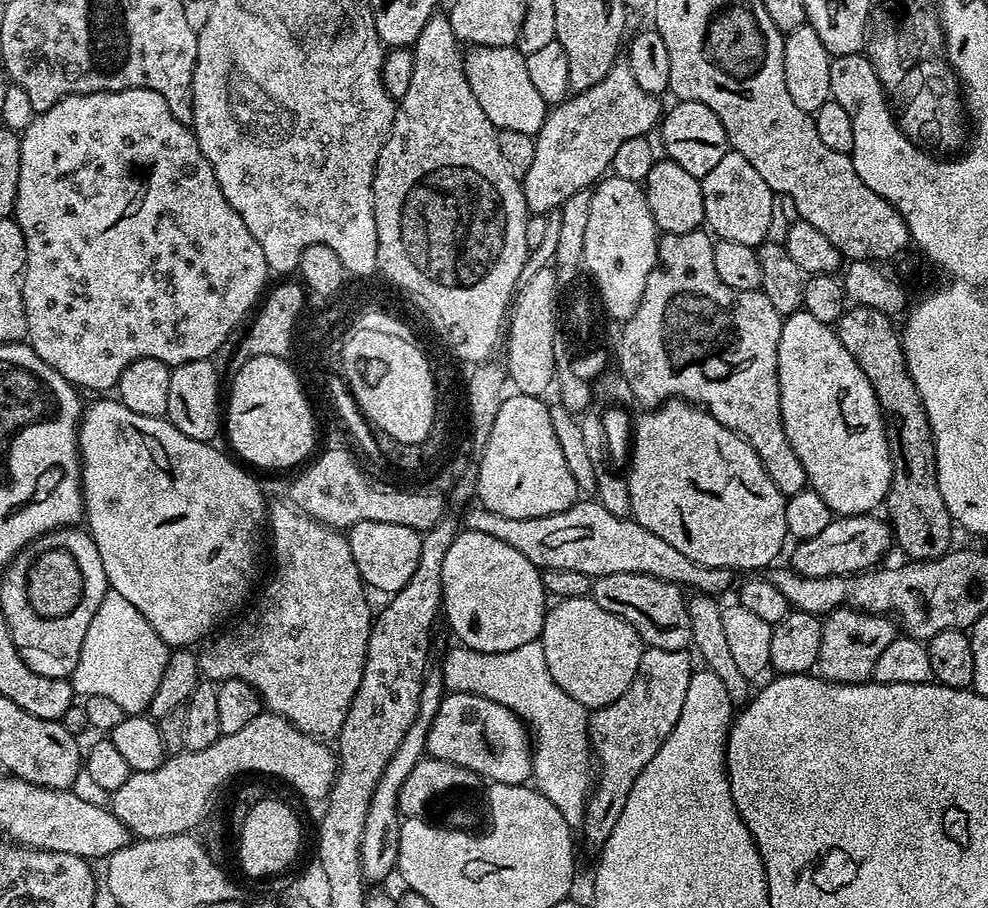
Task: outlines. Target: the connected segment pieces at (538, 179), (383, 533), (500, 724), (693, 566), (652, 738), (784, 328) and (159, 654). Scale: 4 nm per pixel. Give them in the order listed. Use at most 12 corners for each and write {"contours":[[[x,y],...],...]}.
{"contours":[[[618,62],[555,105],[522,181],[552,214],[662,119]],[[390,522],[347,529],[369,589],[395,594],[418,565],[421,533]],[[448,692],[426,752],[494,784],[532,774],[528,725],[474,692]],[[592,498],[542,518],[469,507],[467,527],[541,570],[646,574],[715,598],[702,566]],[[645,647],[622,698],[586,731],[594,787],[584,840],[603,848],[638,774],[666,742],[694,671]],[[833,325],[778,338],[782,422],[836,516],[877,511],[884,414]],[[110,590],[70,677],[80,698],[143,713],[169,651]]]}

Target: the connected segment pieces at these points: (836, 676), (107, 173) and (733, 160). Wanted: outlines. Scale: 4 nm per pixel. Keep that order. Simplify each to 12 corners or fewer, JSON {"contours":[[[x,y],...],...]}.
{"contours":[[[835,608],[822,620],[819,675],[871,681],[897,635],[887,615]],[[140,88],[20,136],[26,342],[212,360],[262,246]],[[730,150],[703,176],[704,224],[751,248],[768,240],[774,193]]]}

